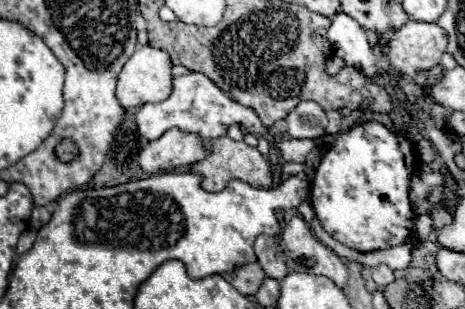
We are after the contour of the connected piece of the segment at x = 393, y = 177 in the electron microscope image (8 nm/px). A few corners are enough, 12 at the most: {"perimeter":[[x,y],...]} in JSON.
{"perimeter":[[380,121],[336,135],[310,201],[342,245],[414,235],[416,145]]}

